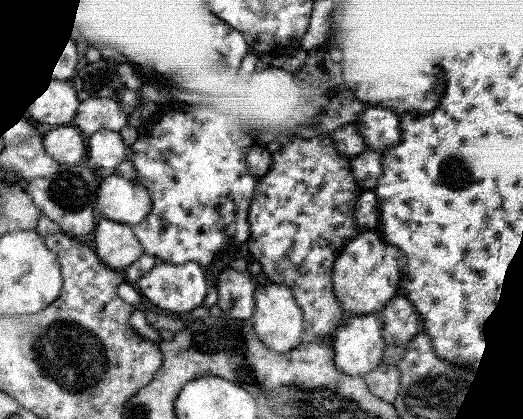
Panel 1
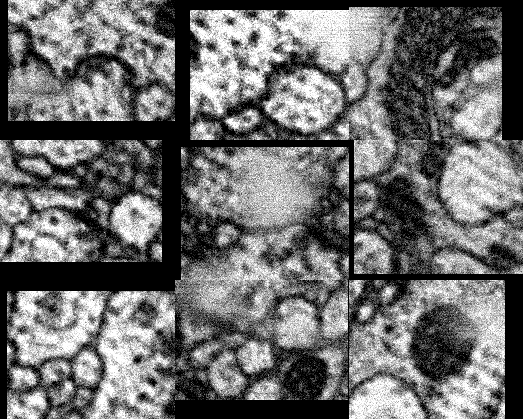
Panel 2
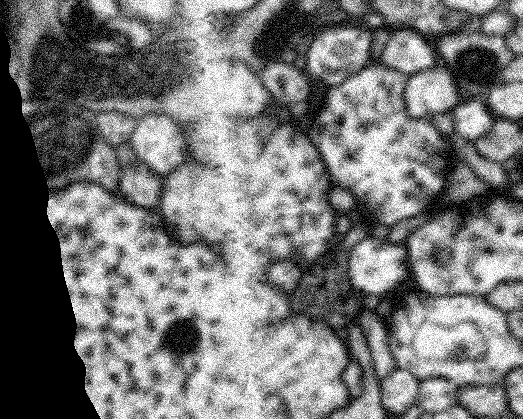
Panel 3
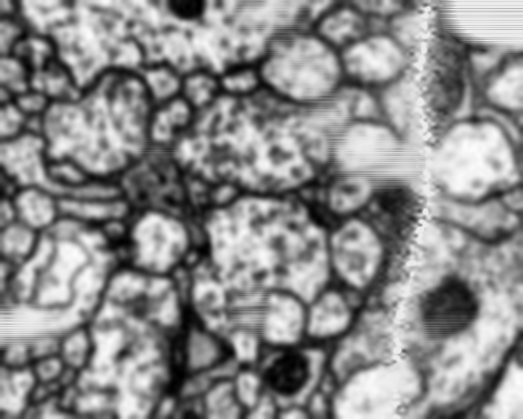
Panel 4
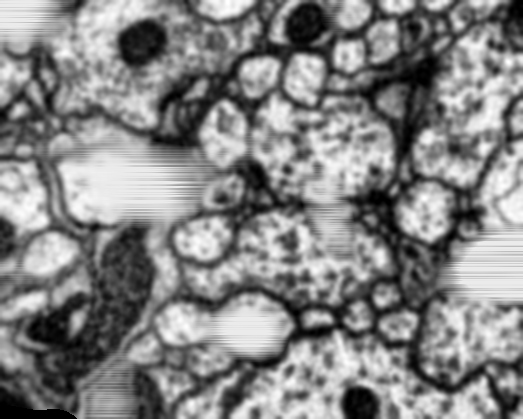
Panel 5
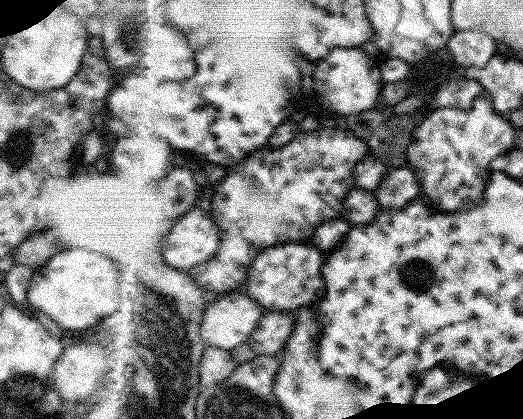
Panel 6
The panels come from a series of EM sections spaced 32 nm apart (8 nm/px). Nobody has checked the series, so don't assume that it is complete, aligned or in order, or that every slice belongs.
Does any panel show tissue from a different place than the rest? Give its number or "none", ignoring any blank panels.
none

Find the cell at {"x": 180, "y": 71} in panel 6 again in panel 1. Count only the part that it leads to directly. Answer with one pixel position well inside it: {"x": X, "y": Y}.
{"x": 125, "y": 201}

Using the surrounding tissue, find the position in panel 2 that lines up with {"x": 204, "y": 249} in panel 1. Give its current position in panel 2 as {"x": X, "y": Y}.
{"x": 324, "y": 258}

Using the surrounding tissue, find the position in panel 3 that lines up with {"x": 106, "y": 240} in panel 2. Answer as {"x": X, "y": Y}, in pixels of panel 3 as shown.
{"x": 403, "y": 289}

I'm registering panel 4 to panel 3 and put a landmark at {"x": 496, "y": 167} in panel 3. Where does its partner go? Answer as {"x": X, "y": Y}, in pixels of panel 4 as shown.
{"x": 199, "y": 389}

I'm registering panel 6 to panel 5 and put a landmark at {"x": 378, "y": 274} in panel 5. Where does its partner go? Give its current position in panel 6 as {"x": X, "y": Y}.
{"x": 349, "y": 161}

